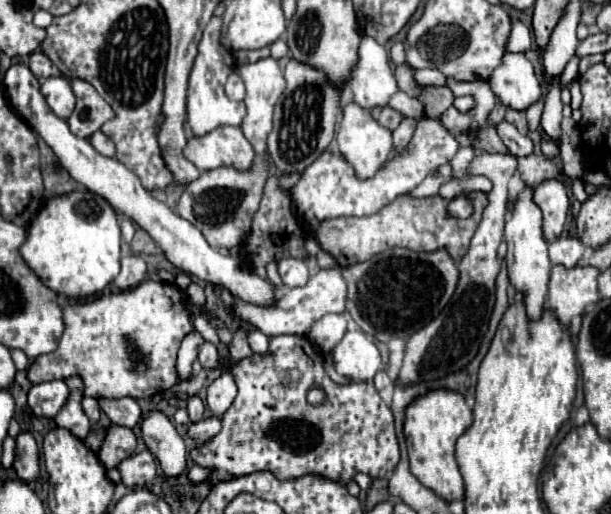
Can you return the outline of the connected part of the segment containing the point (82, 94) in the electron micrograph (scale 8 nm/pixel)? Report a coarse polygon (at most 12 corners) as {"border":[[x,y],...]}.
{"border":[[73,78],[67,124],[89,138],[115,114],[89,82]]}

